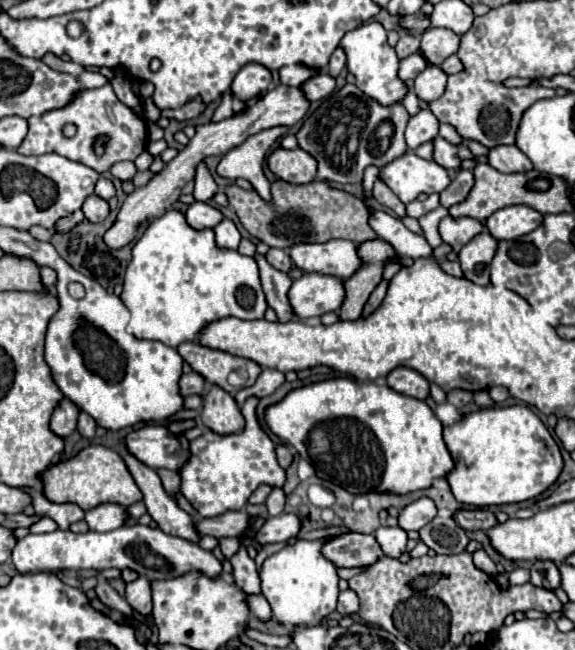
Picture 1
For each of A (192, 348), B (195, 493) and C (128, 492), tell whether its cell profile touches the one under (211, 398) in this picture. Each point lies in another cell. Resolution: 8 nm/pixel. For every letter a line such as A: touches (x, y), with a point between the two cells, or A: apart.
A: touches (221, 387)
B: touches (229, 433)
C: apart

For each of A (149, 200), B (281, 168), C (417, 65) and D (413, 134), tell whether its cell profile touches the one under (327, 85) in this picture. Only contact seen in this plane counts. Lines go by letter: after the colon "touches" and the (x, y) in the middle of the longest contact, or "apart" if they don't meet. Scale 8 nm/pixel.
A: touches (305, 94)
B: apart
C: apart
D: apart

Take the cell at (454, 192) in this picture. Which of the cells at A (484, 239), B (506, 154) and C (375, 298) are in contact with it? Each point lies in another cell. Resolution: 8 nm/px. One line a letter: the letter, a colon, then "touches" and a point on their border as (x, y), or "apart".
A: apart
B: apart
C: apart

